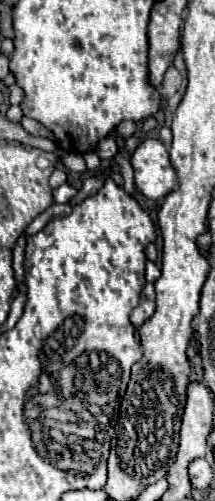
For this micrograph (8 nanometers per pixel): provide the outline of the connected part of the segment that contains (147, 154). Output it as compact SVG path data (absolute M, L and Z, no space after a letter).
M146 139L132 153L136 189L152 201L164 199L178 187L176 171L162 141Z

